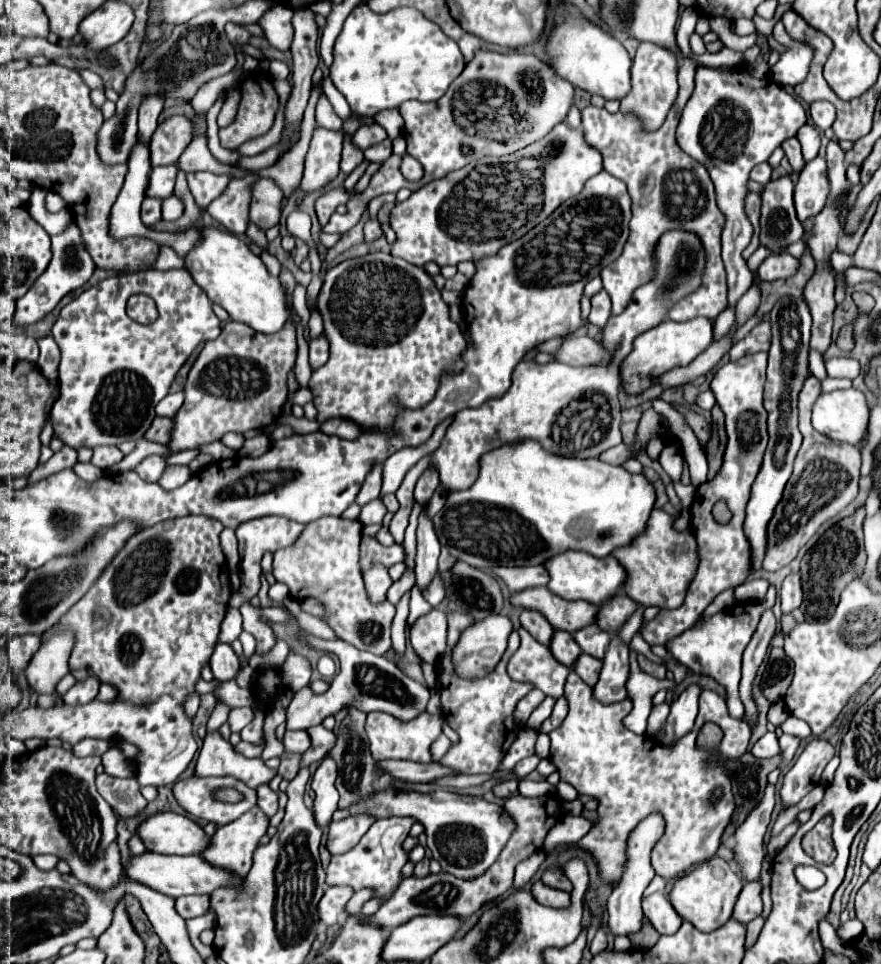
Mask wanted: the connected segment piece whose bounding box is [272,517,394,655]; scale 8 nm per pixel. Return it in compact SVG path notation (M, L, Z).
M322 517L304 525L302 535L294 545L274 553L272 573L278 583L288 585L290 597L296 601L318 599L326 613L324 623L332 627L338 639L374 655L384 655L390 643L390 623L394 619L394 605L388 601L372 603L360 573L360 533L362 523L342 517Z

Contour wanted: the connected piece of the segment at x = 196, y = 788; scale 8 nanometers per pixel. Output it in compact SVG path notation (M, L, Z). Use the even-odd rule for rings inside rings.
M188 777L184 781L178 781L172 787L172 793L178 801L178 805L192 817L196 819L204 819L204 821L212 821L216 823L216 827L222 827L234 819L238 819L240 815L244 815L246 811L250 811L256 805L256 791L246 787L242 781L234 779L234 777ZM218 787L234 787L240 793L244 793L244 801L228 805L228 803L220 803L212 797L214 789Z

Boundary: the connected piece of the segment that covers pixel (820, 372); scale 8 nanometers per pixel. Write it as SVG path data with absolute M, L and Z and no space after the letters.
M816 350L809 351L809 368L811 373L819 380L826 378L826 373L823 355Z

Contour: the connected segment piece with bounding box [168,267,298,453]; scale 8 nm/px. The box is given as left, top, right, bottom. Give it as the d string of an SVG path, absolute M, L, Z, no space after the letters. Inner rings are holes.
M282 267L280 271L282 287L286 287L286 299L290 303L290 323L276 333L258 333L252 327L230 321L222 327L222 333L204 345L198 353L192 369L188 371L188 381L184 387L186 401L174 417L176 427L172 431L172 439L168 447L172 453L184 449L200 447L200 423L202 423L202 443L220 441L220 437L228 431L244 433L248 429L264 429L264 425L272 425L286 403L288 397L288 373L296 363L296 327L292 309L292 291L296 281L292 273ZM282 381L282 389L280 389Z

